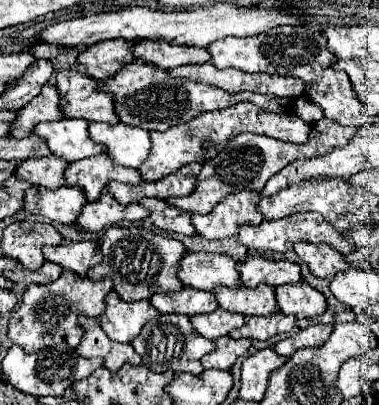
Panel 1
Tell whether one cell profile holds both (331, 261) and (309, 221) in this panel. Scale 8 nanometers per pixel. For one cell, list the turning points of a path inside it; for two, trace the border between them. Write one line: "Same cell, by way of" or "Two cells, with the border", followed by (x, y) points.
Two cells, with the border (293, 249), (293, 245), (296, 242), (304, 241), (312, 244), (325, 244), (331, 246), (334, 250), (337, 250), (342, 256)

